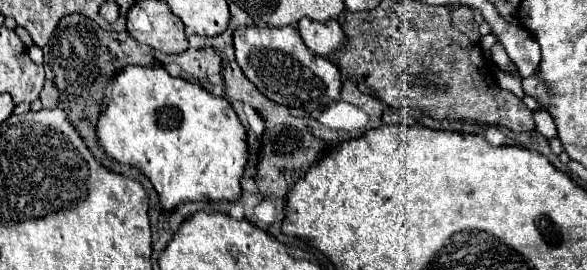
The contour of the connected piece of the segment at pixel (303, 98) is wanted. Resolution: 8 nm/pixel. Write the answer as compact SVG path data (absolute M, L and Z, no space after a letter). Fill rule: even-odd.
M243 26L233 32L235 58L249 82L277 104L301 108L307 112L325 108L339 98L341 78L335 64L327 58L313 56L295 26L257 28Z

